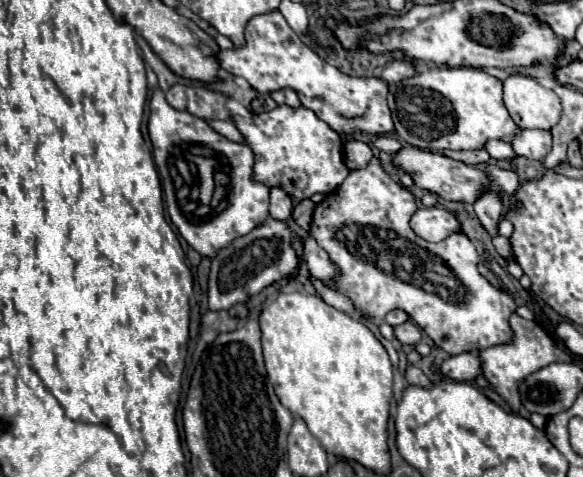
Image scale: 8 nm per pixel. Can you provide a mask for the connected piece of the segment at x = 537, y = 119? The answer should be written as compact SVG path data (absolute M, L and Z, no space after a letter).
M510 75L504 81L504 105L520 129L550 131L562 115L560 97L528 75Z

